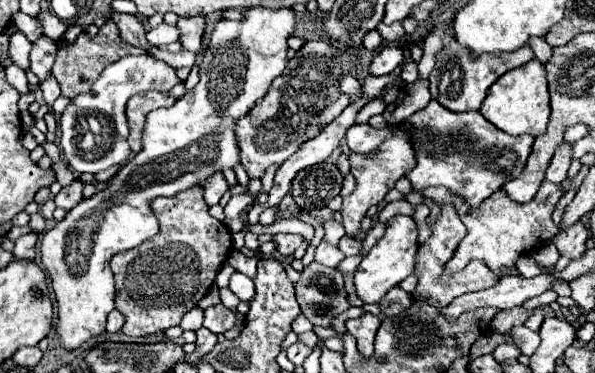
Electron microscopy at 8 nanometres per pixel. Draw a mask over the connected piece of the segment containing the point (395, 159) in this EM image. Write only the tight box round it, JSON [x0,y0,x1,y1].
[342,131,414,235]

